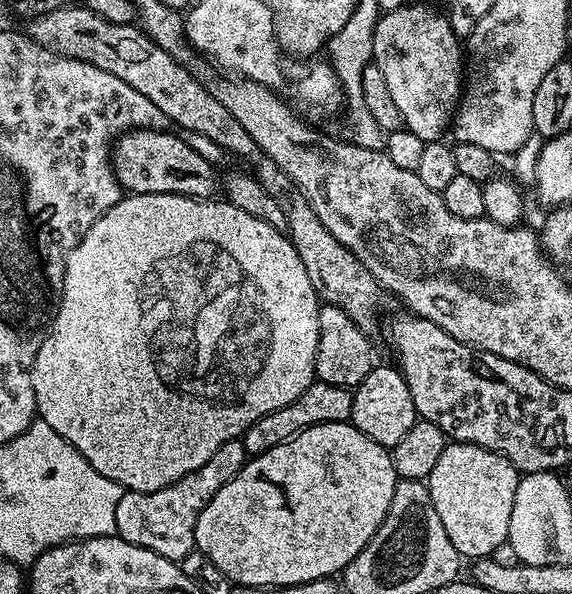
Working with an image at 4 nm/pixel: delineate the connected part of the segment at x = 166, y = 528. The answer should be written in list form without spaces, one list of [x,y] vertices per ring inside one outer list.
[[[241,439],[226,440],[226,444],[222,444],[222,448],[218,448],[218,452],[214,452],[202,468],[182,476],[174,484],[154,492],[125,492],[122,500],[118,500],[116,534],[130,544],[150,548],[150,552],[158,552],[158,556],[166,556],[171,562],[179,563],[180,559],[196,549],[194,528],[198,516],[202,516],[202,508],[218,496],[218,488],[242,473],[249,457]]]

